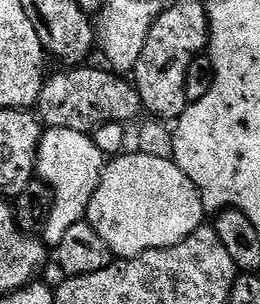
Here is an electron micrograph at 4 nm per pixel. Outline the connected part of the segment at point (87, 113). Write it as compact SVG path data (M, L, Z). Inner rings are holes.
M66 68L61 71L65 73L57 73L54 77L52 74L41 86L35 112L45 129L66 129L92 134L93 130L103 127L103 123L136 122L142 116L139 91L133 86L132 80L125 78L124 81L105 69L89 68Z

